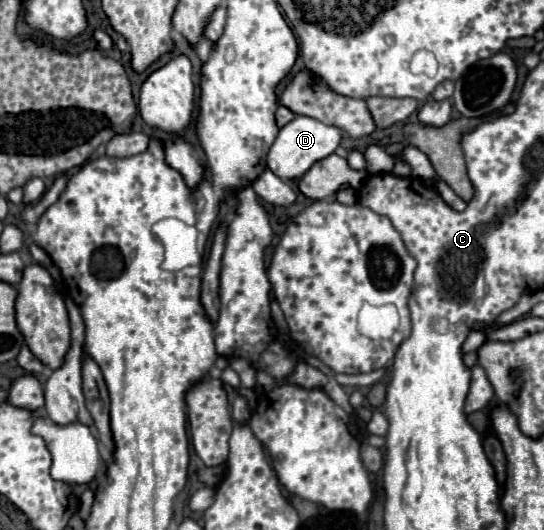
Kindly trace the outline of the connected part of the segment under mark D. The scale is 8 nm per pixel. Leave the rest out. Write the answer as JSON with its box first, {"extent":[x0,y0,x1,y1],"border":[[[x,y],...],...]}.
{"extent":[267,115,343,181],"border":[[[299,115],[279,131],[267,155],[267,167],[283,181],[299,179],[315,161],[325,159],[327,155],[335,153],[335,149],[341,145],[341,139],[343,139],[343,131],[339,127],[325,125],[319,119]]]}

